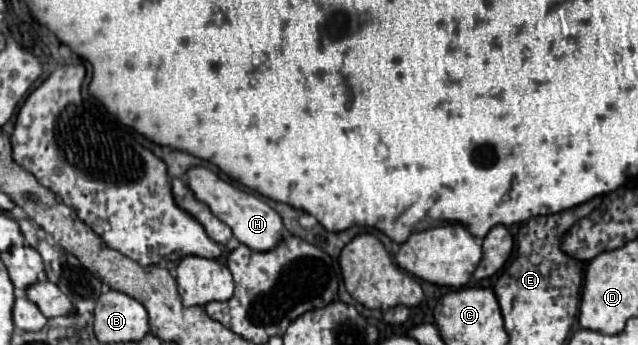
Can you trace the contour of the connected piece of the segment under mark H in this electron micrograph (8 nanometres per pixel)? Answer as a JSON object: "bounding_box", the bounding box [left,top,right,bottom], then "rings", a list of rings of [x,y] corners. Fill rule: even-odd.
{"bounding_box":[187,166,283,252],"rings":[[[191,166],[187,170],[187,186],[193,190],[195,198],[203,204],[209,206],[209,210],[221,220],[225,222],[231,230],[233,230],[233,236],[249,246],[251,250],[257,250],[257,252],[265,252],[265,250],[271,250],[277,246],[277,242],[283,238],[283,222],[281,222],[281,216],[267,204],[263,202],[261,198],[249,194],[249,192],[243,192],[239,190],[237,186],[221,180],[215,172],[211,172],[209,168],[203,168],[203,166]]]}

